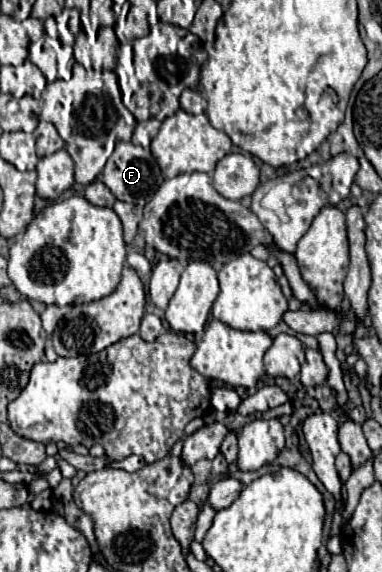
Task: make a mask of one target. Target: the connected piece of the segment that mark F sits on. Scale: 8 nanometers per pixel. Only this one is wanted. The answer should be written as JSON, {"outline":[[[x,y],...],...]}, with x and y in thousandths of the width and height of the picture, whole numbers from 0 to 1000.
{"outline":[[[312,248],[301,255],[301,266],[291,269],[291,276],[275,287],[264,315],[275,318],[275,325],[296,336],[296,343],[306,350],[374,364],[395,350],[395,339],[406,339],[406,332],[427,322],[427,304],[416,297],[411,280],[401,276],[395,262],[353,255],[348,248]]]}

